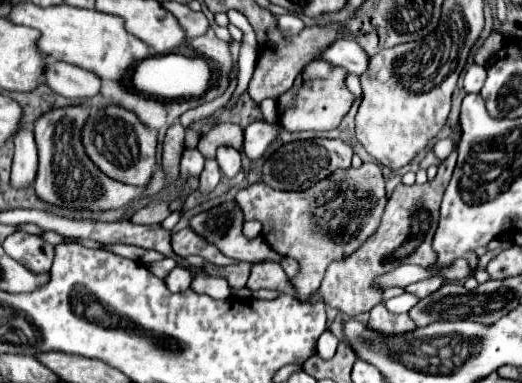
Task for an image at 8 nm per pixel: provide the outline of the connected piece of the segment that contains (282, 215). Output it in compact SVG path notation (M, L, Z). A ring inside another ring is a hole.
M364 162L358 170L336 170L330 178L304 192L280 192L266 184L252 184L238 190L236 204L240 206L246 222L262 222L262 236L276 252L300 262L302 270L296 278L292 278L292 284L298 290L298 298L306 300L318 290L332 260L352 254L370 234L374 234L386 206L386 192L380 166L374 162ZM320 198L338 200L338 230L324 230L316 222L314 212Z

